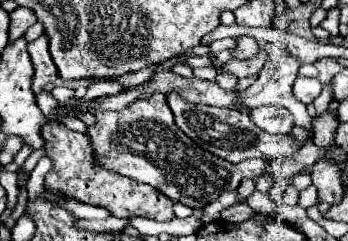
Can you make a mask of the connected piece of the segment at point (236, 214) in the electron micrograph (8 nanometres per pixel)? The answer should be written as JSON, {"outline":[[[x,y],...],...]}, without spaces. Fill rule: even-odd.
{"outline":[[[246,202],[244,203],[237,203],[227,209],[225,209],[221,213],[221,220],[227,223],[241,223],[249,218],[251,218],[254,212],[250,207],[247,205]]]}

